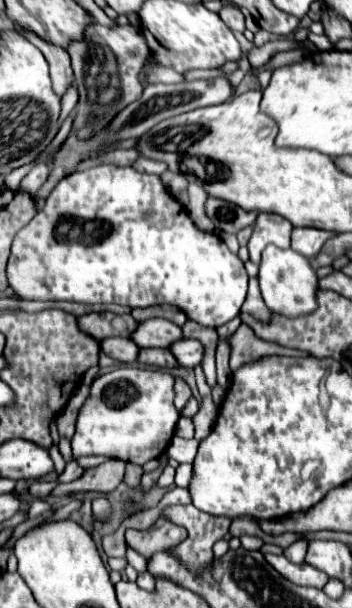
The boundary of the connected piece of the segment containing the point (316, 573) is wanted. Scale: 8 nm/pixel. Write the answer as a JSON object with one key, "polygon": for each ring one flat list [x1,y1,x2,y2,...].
{"polygon":[[266,555,266,561,282,575,286,577,288,581,296,583,296,585,312,585,312,587,318,587,322,589,328,581,328,575,308,563,302,563,302,565,296,565,292,561,288,561,284,555]]}

